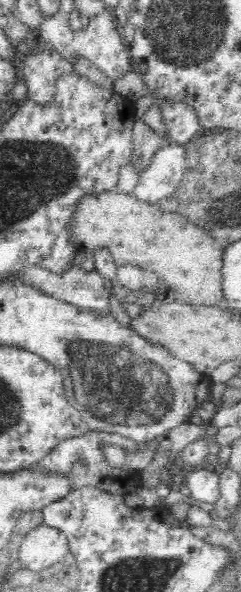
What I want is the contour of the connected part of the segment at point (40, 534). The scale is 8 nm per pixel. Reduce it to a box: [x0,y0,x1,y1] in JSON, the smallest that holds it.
[17,526,69,574]

